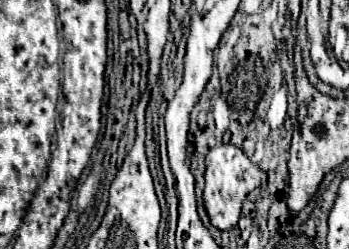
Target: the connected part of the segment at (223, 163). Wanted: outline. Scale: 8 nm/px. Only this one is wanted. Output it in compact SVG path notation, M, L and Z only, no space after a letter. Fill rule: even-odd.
M220 145L210 149L206 157L206 187L204 187L204 207L212 225L218 229L230 229L240 219L240 207L246 195L266 181L266 175L244 155L240 147Z

